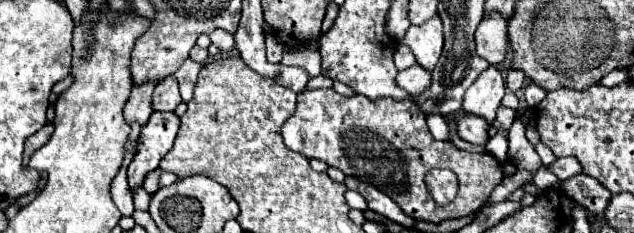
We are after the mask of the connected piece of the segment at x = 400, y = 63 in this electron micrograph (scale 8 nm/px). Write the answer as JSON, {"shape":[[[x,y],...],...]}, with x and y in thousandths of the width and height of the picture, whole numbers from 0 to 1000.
{"shape":[[[629,197],[623,215],[623,283],[626,283],[626,300],[639,300],[648,275],[655,275],[655,240],[648,232],[648,215],[642,215],[639,197]]]}

